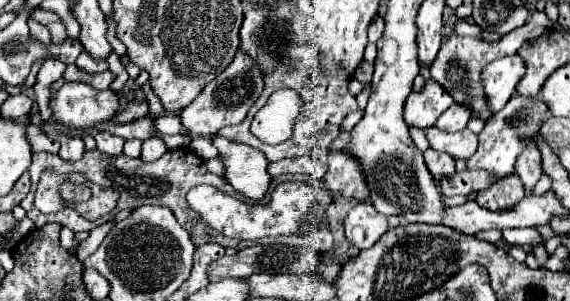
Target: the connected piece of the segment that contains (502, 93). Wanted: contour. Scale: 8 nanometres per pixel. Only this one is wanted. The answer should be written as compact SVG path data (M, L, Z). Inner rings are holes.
M518 54L498 58L484 68L482 84L488 96L488 104L494 112L506 106L508 98L512 98L516 84L520 82L522 76L524 76L524 58L520 58Z

